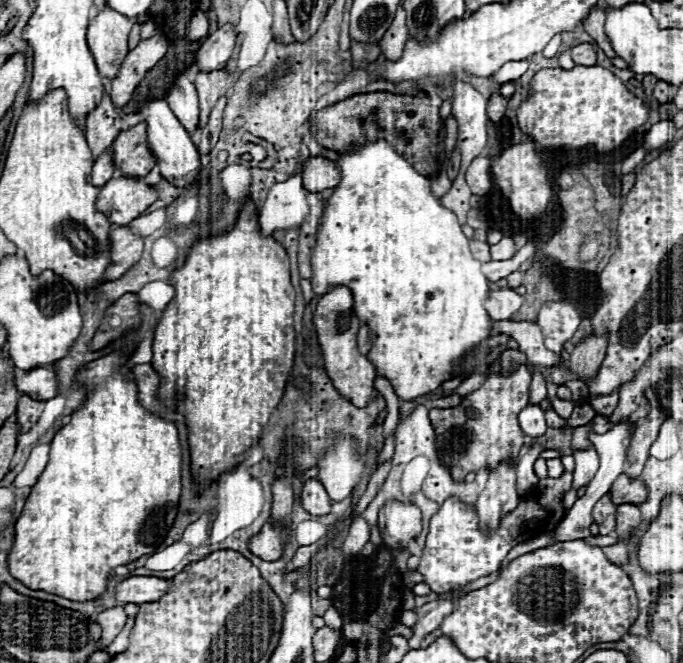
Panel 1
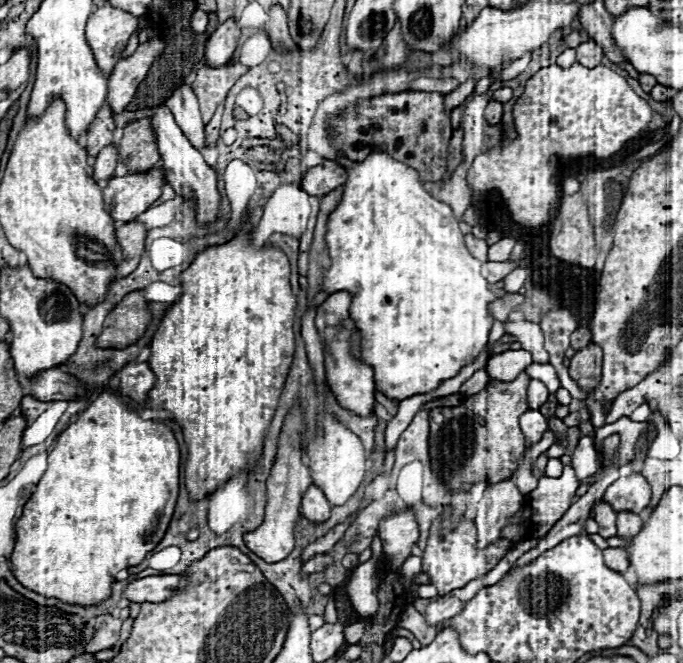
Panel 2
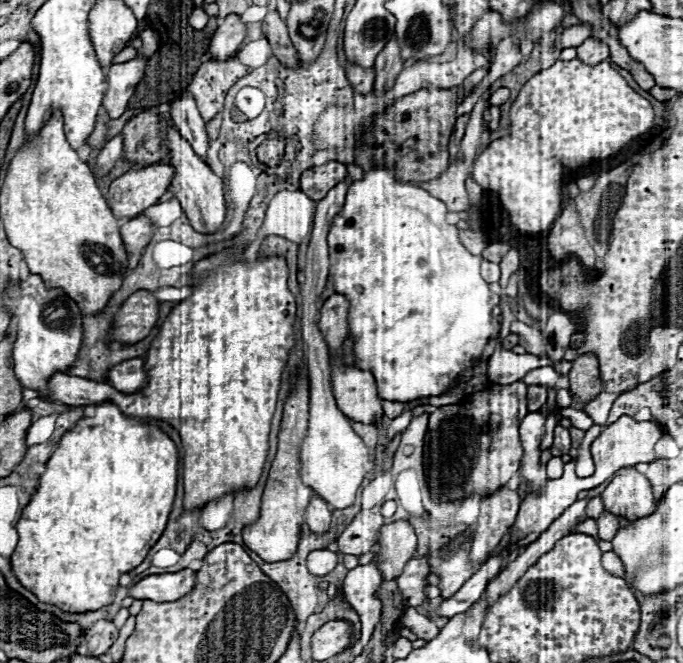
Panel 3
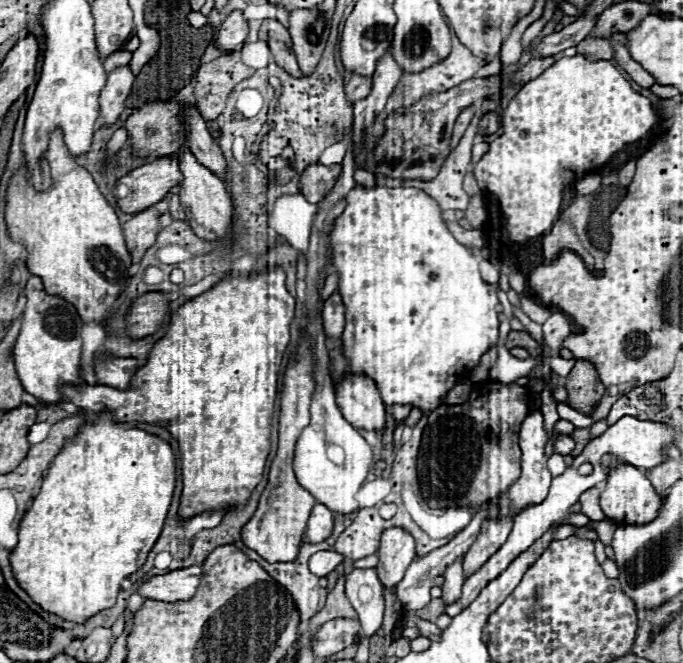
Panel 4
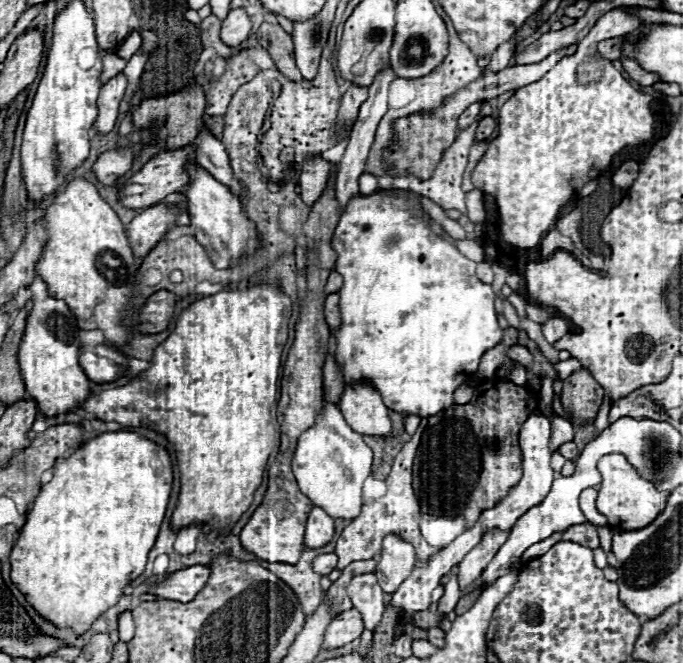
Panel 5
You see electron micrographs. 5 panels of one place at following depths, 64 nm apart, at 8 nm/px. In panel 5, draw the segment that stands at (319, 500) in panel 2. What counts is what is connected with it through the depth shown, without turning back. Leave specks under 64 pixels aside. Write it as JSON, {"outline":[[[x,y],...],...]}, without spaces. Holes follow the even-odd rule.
{"outline":[[[318,506],[312,508],[308,520],[306,520],[306,534],[304,534],[304,546],[310,550],[326,546],[334,536],[334,520]]]}

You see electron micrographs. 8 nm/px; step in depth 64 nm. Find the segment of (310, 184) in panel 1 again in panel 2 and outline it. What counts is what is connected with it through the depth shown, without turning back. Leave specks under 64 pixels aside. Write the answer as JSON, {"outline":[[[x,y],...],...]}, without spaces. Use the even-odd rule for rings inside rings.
{"outline":[[[324,160],[322,164],[308,168],[302,174],[302,190],[308,192],[310,196],[324,196],[330,190],[342,186],[346,182],[348,174],[344,166],[340,166],[334,160]]]}

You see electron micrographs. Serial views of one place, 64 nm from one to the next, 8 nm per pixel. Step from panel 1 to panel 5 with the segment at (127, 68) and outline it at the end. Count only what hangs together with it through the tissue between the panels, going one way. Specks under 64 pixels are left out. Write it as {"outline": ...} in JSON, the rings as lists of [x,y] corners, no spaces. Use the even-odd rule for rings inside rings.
{"outline":[[[124,74],[114,76],[108,84],[102,86],[100,96],[98,96],[98,118],[94,122],[94,128],[98,130],[96,134],[108,134],[118,118],[118,104],[124,96],[126,90],[126,78]]]}

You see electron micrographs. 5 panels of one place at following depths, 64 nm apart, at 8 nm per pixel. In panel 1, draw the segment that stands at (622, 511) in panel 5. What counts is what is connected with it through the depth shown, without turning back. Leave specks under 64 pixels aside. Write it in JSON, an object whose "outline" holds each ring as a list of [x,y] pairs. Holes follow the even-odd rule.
{"outline":[[[622,474],[612,484],[610,498],[616,506],[620,506],[620,504],[640,506],[640,502],[644,502],[644,498],[648,498],[648,490],[646,490],[644,482],[640,482],[640,478],[628,478],[628,476]]]}

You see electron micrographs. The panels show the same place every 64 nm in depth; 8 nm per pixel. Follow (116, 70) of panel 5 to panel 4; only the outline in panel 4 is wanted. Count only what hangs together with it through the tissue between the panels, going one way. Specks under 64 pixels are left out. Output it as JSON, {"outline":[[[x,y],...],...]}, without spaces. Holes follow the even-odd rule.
{"outline":[[[118,50],[118,52],[110,54],[110,56],[104,60],[104,68],[106,68],[106,72],[110,74],[114,68],[126,66],[126,64],[130,62],[130,58],[132,58],[132,54],[130,54],[130,52],[122,52],[122,50]]]}

